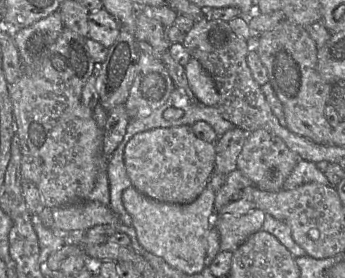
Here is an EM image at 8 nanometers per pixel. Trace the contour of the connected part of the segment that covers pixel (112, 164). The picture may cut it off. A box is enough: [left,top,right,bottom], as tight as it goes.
[105,143,132,226]

